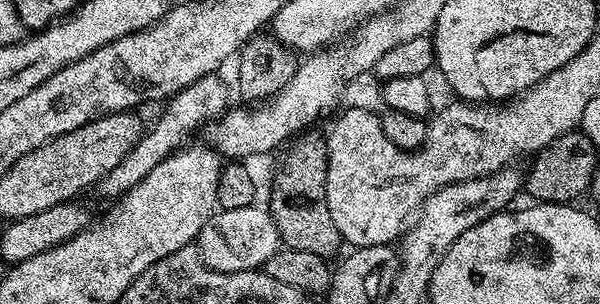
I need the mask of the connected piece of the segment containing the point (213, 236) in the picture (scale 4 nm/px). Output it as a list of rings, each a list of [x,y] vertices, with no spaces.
[[[253,204],[237,210],[221,209],[201,228],[196,247],[210,269],[218,273],[238,273],[261,269],[281,247],[279,231],[267,207]]]

